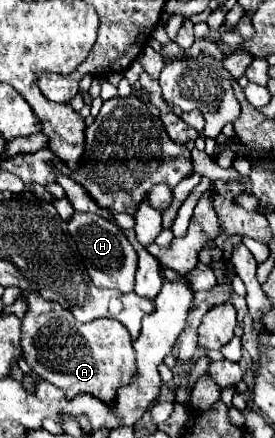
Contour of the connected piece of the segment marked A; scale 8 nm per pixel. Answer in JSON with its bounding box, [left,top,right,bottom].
[22,293,136,401]

